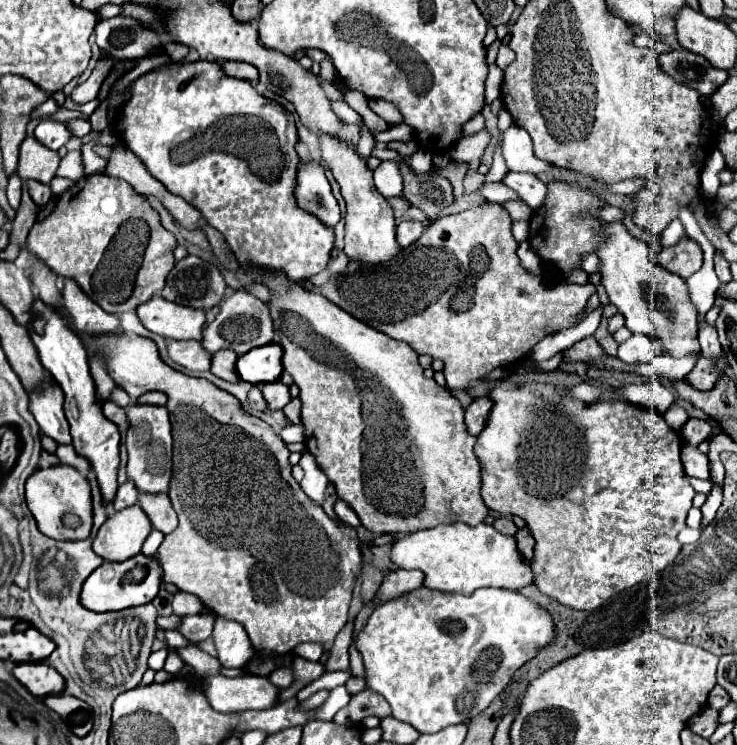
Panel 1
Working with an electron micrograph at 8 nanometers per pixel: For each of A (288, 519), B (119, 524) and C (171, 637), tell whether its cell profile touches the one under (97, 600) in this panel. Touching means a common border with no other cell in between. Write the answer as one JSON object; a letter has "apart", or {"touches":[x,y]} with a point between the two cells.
{"A":{"touches":[160,570]},"B":{"touches":[122,560]},"C":"apart"}

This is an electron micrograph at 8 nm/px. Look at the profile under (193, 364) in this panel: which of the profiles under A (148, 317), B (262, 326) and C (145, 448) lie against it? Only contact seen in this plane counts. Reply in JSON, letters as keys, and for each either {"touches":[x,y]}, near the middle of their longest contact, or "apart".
{"A":{"touches":[183,340]},"B":{"touches":[204,348]},"C":"apart"}

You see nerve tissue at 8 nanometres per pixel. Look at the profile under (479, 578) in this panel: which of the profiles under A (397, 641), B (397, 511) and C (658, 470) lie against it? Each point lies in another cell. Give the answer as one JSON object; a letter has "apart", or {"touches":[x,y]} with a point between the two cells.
{"A":{"touches":[471,591]},"B":{"touches":[445,523]},"C":{"touches":[533,573]}}

